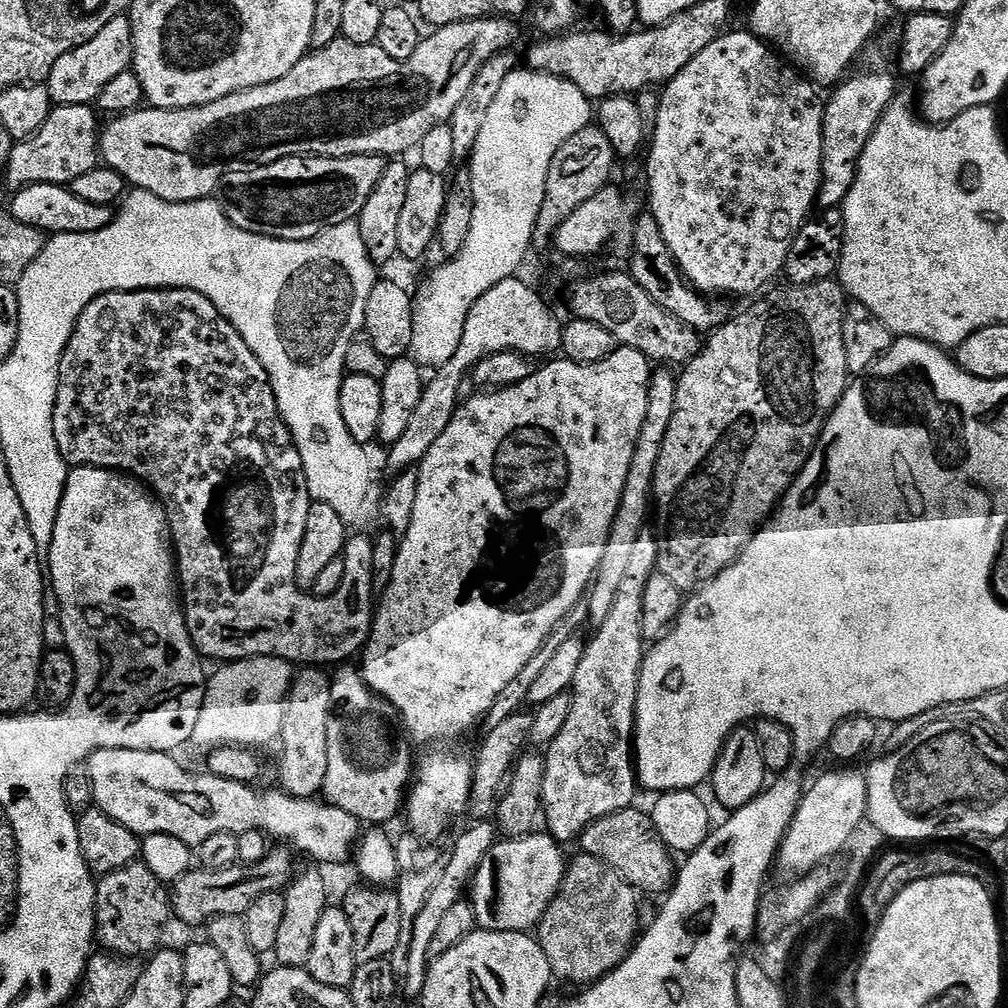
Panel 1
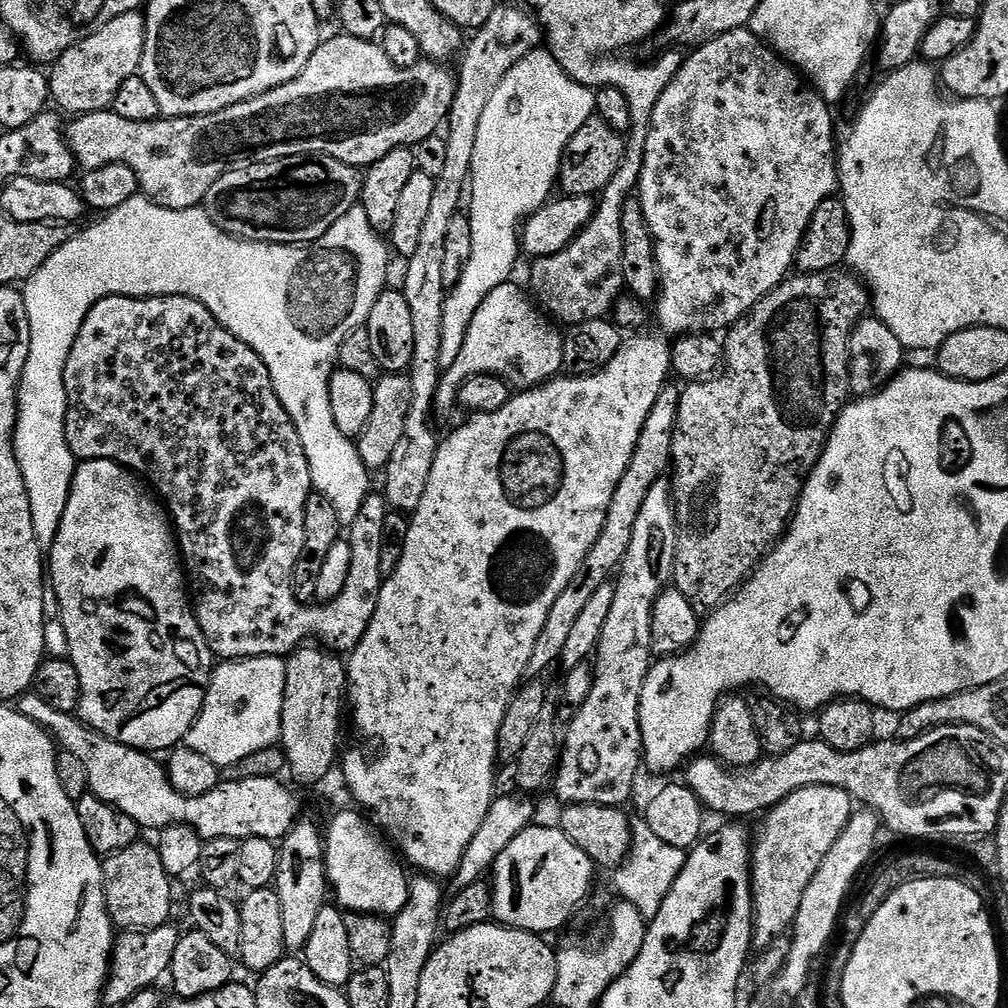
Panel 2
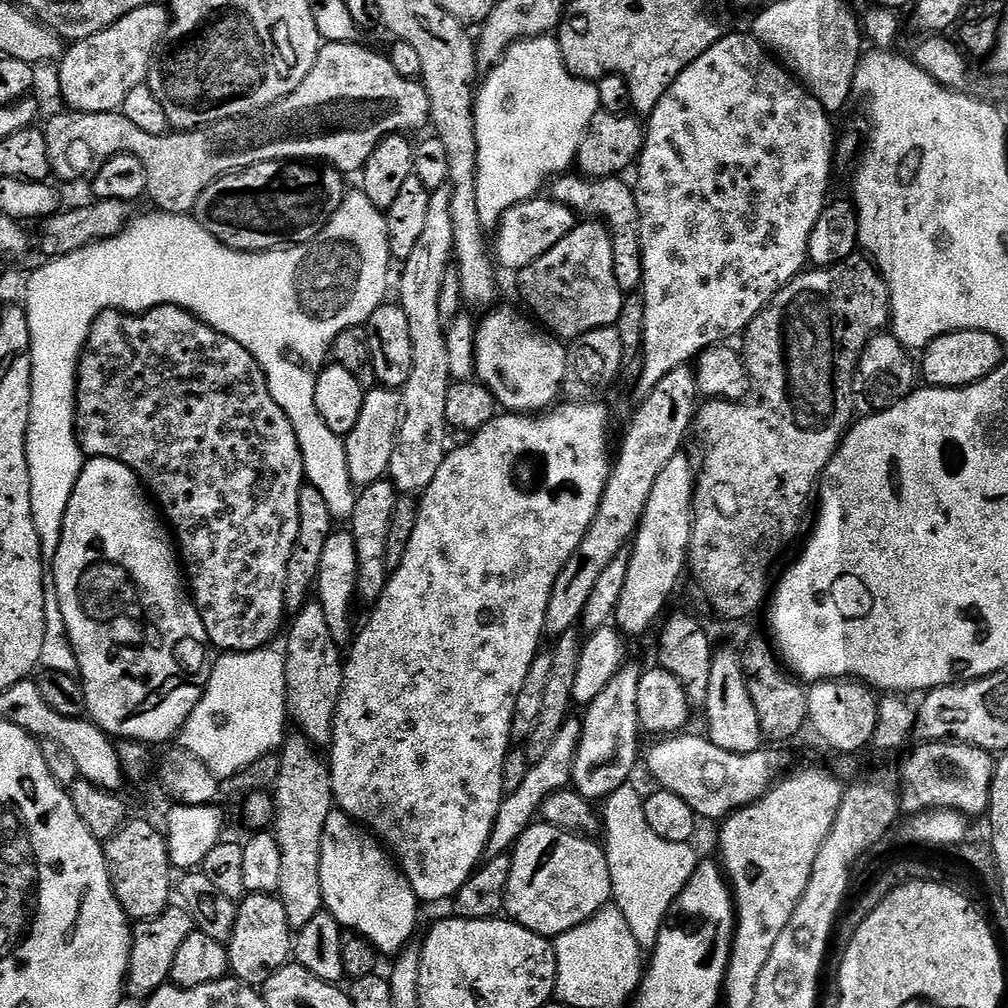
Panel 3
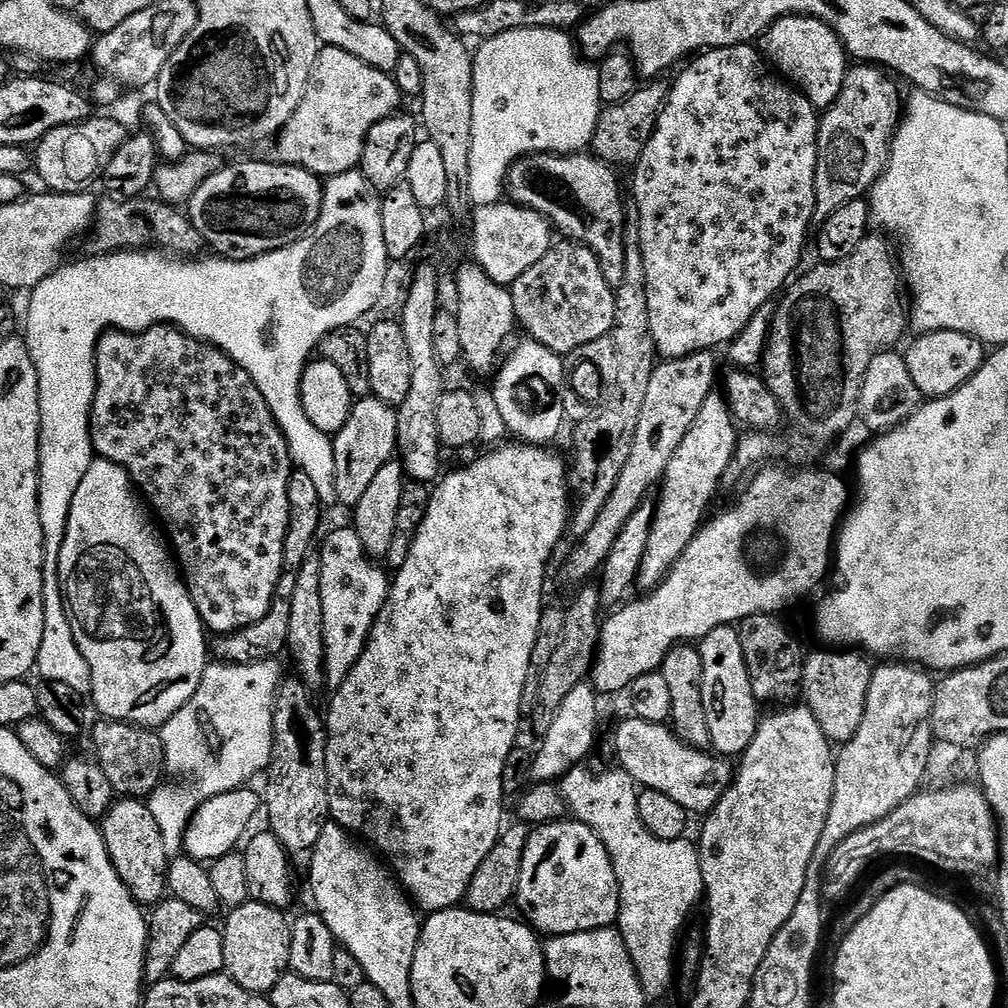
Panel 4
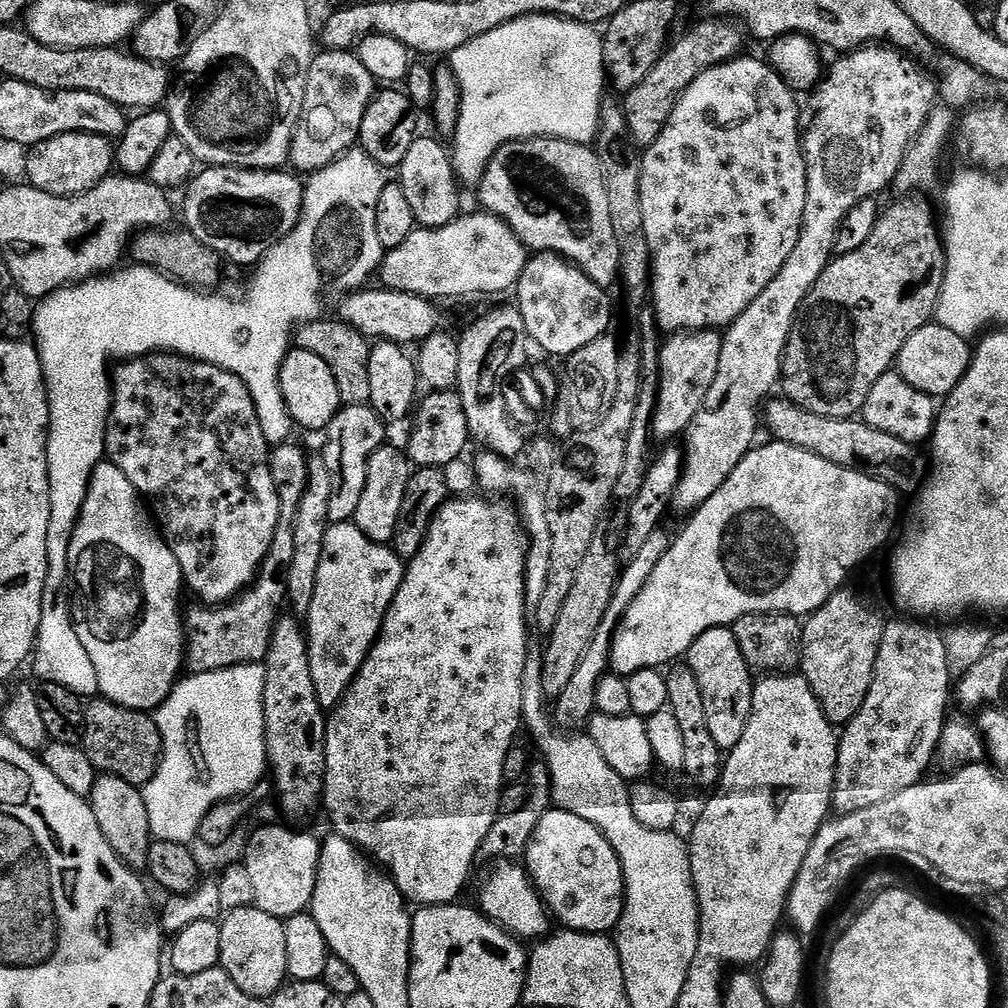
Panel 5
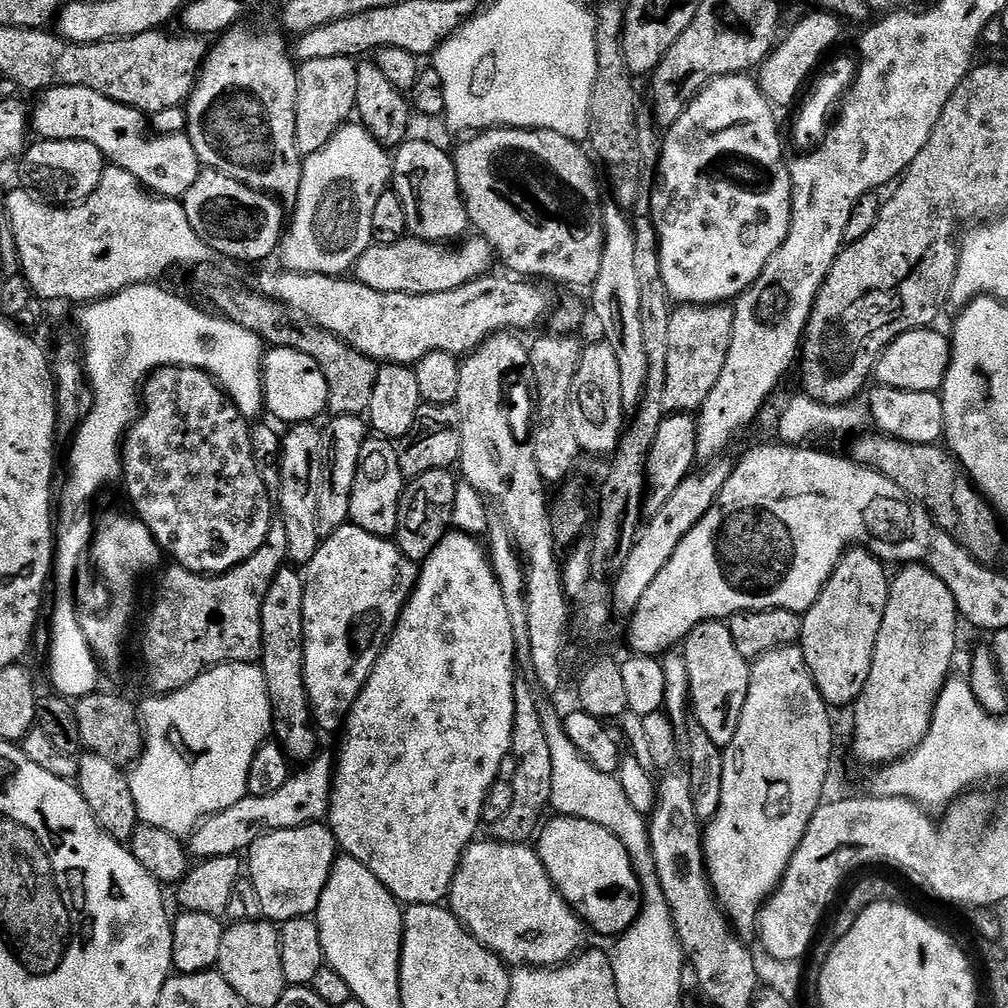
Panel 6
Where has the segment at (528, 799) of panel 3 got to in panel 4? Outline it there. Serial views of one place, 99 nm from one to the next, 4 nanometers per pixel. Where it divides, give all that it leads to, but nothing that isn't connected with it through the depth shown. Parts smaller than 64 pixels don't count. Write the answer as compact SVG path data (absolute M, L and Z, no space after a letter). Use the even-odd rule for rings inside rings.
M591 683L574 686L570 695L558 705L550 730L539 741L540 749L532 760L532 780L536 782L559 782L572 768L581 767L596 744L600 732L600 704L598 693Z

